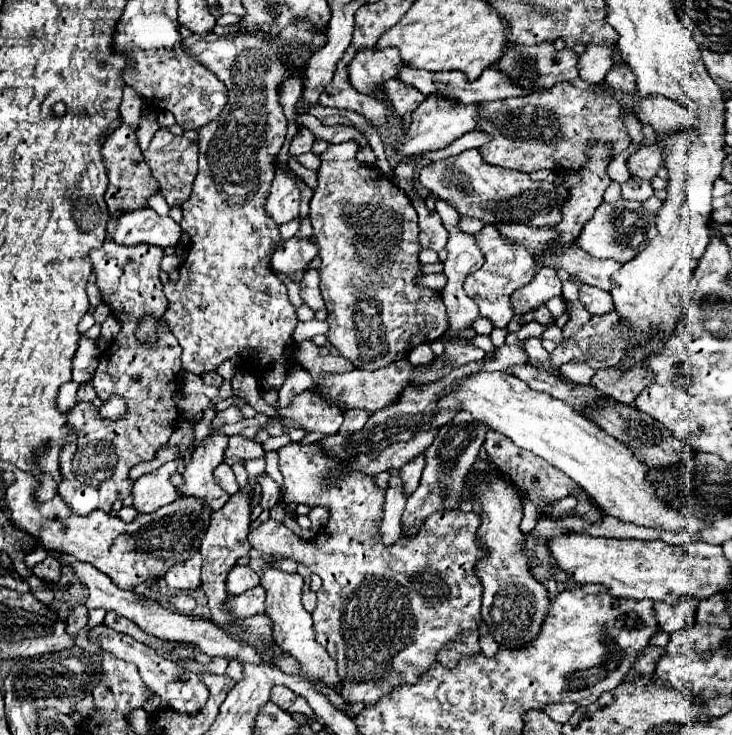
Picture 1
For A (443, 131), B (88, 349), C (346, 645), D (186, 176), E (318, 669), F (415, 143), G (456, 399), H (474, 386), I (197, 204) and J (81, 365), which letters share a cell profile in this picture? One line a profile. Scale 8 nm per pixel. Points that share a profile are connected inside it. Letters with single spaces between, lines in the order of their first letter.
A F
B J
C
D
E
G H
I

